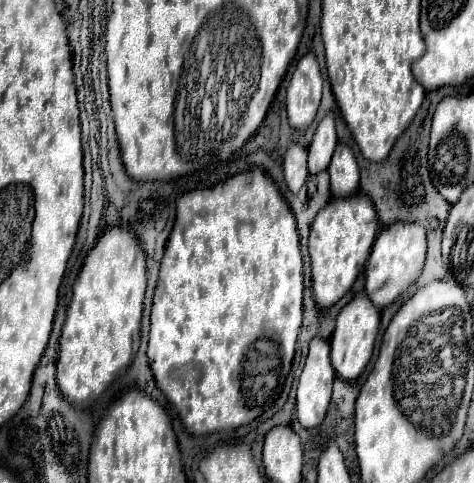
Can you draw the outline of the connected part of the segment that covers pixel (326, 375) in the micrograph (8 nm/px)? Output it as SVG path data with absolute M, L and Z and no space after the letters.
M314 338L306 366L298 380L296 416L304 428L316 428L328 410L332 396L332 382L336 374L330 364L330 342Z

